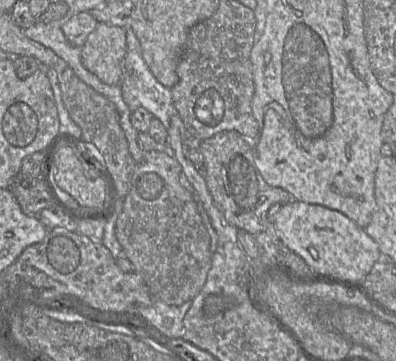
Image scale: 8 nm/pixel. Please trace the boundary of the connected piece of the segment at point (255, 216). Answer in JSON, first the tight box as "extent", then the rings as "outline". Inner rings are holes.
{"extent":[199,131,294,235],"outline":[[[222,131],[208,139],[202,140],[199,151],[204,158],[207,188],[227,222],[237,229],[243,229],[252,235],[259,234],[268,226],[268,211],[271,205],[276,203],[285,204],[294,200],[287,191],[278,187],[272,187],[263,180],[254,163],[252,142],[239,132]]]}

